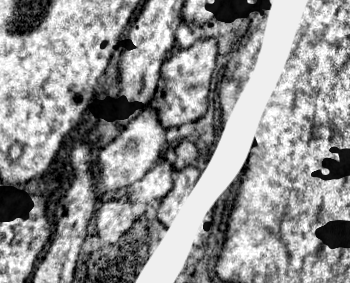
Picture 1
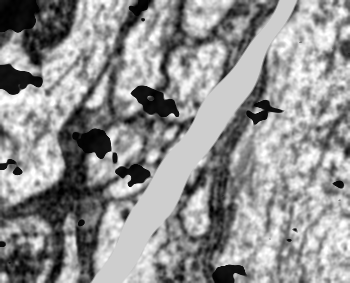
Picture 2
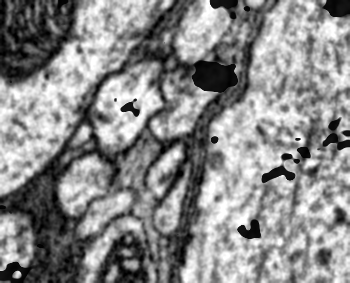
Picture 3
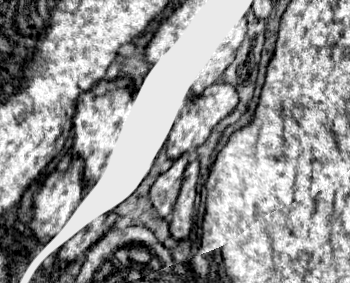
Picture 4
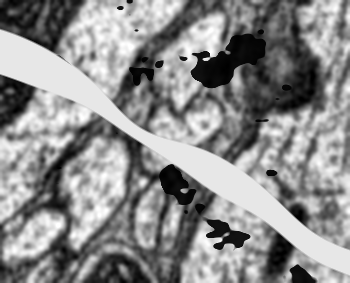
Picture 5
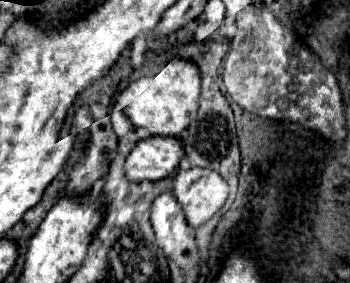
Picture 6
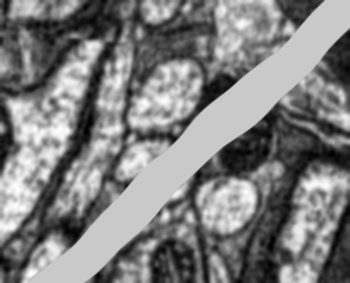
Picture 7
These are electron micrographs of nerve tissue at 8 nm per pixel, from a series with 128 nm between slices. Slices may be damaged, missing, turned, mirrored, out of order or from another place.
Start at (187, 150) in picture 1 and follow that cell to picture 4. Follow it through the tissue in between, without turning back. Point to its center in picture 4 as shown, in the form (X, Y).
(165, 191)

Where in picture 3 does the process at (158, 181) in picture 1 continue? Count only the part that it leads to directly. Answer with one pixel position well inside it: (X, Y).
(100, 213)

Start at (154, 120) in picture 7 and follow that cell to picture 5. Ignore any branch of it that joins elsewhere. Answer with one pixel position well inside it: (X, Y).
(178, 73)

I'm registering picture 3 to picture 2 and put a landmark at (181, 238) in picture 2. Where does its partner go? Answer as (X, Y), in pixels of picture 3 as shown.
(153, 236)

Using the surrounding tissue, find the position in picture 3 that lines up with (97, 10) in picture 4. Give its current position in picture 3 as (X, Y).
(115, 13)

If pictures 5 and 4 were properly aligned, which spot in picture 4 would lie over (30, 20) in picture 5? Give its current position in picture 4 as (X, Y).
(1, 28)

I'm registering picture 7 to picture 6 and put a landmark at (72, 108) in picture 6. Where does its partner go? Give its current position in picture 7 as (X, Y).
(100, 83)

